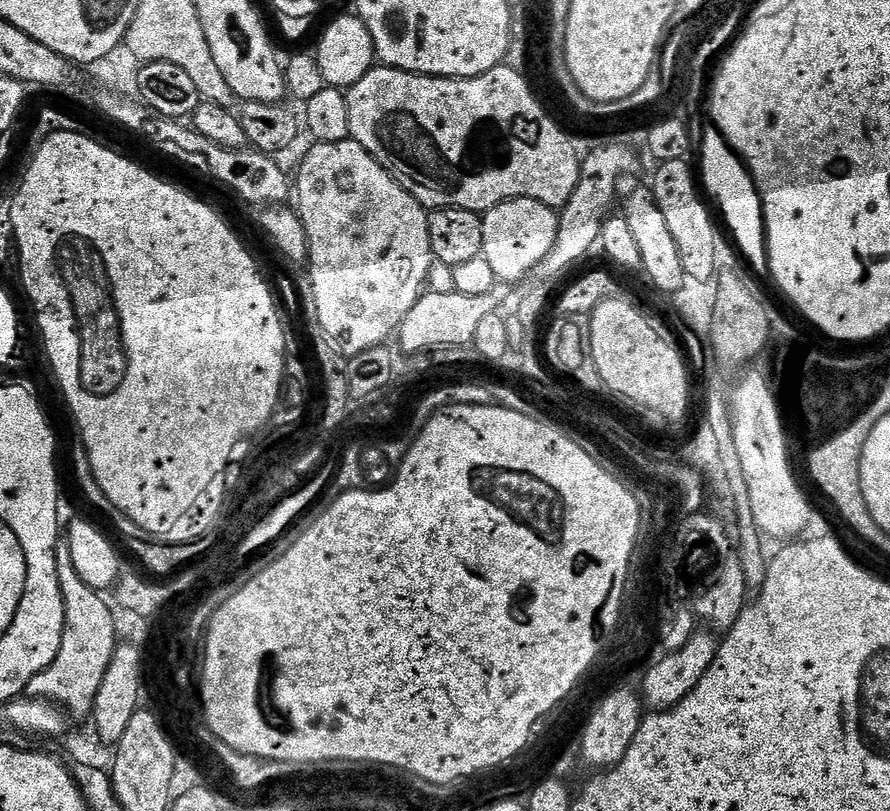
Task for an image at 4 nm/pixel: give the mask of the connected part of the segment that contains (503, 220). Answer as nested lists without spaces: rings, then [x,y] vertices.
[[[530,198],[507,200],[483,213],[482,254],[494,270],[497,281],[516,284],[531,277],[554,246],[562,220],[553,209]]]

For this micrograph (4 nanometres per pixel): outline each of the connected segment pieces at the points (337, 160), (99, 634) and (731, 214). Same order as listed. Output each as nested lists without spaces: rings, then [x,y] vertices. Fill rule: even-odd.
[[[347,139],[334,142],[333,144],[313,143],[313,148],[304,156],[296,176],[294,172],[294,200],[298,209],[302,226],[305,228],[308,239],[308,258],[306,268],[312,275],[310,287],[314,298],[318,302],[318,328],[323,335],[327,336],[328,343],[332,345],[341,355],[351,358],[362,354],[371,348],[378,348],[389,343],[388,339],[397,335],[402,318],[410,314],[410,306],[418,302],[418,298],[425,291],[430,266],[434,259],[432,247],[430,246],[430,230],[428,229],[428,212],[424,205],[419,204],[393,176],[383,168],[369,152],[362,147],[357,140]]]
[[[67,538],[60,539],[56,544],[56,565],[58,586],[64,599],[62,646],[54,662],[50,662],[46,670],[30,678],[26,692],[30,696],[53,700],[67,711],[69,717],[88,718],[91,717],[92,707],[98,698],[98,686],[102,686],[102,678],[106,678],[106,666],[110,666],[110,658],[114,658],[116,653],[116,616],[112,613],[113,605],[108,605],[99,591],[86,585],[78,576]]]
[[[715,126],[709,127],[709,132],[704,136],[702,184],[706,192],[708,187],[707,195],[712,195],[720,203],[720,212],[724,215],[741,254],[748,259],[749,266],[756,272],[767,273],[770,268],[770,253],[766,247],[764,209],[760,206],[760,196],[748,169],[744,167],[740,157],[729,148],[723,132],[718,131]]]

